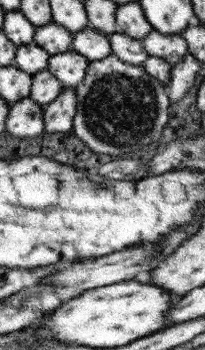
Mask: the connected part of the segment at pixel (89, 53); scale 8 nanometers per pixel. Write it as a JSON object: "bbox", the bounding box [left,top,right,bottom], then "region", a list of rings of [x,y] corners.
{"bbox":[71,26,110,63],"region":[[[86,26],[72,37],[71,50],[77,52],[88,63],[102,60],[110,55],[110,42],[108,35],[100,34]]]}

